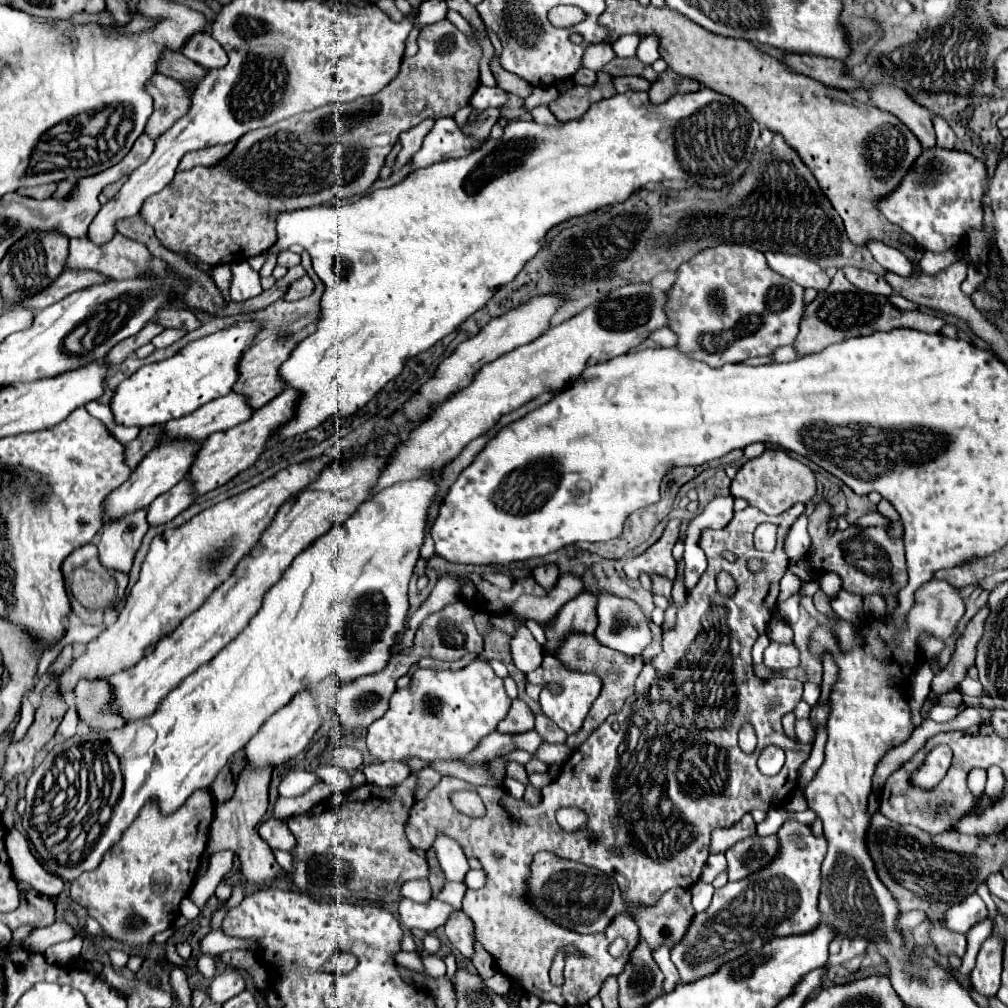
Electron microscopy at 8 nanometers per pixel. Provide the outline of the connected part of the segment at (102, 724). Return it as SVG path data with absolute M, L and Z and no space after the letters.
M80 680L76 684L76 698L78 698L78 714L80 720L86 722L92 730L112 730L120 728L124 724L122 718L114 714L114 708L110 706L112 690L106 680Z

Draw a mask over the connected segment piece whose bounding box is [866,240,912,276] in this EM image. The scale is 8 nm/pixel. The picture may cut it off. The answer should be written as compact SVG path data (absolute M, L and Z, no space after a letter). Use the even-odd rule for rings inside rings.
M868 240L868 250L872 252L874 260L882 264L886 270L892 270L900 276L910 276L912 274L912 262L896 248L880 242L880 240Z

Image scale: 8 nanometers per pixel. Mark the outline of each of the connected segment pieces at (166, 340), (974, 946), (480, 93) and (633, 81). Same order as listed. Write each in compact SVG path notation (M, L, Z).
M164 330L164 332L160 332L156 338L152 338L152 344L156 346L156 348L164 348L164 346L170 346L170 344L174 344L176 340L180 340L182 336L186 334L186 330Z
M984 918L980 922L976 922L976 926L972 926L972 930L968 930L966 938L968 938L968 948L966 948L966 954L962 958L962 966L960 966L960 974L970 974L970 970L974 968L974 960L976 960L976 954L982 946L982 942L992 934L992 922L990 918Z
M479 85L470 99L470 105L474 109L485 110L489 107L501 107L507 100L491 95L491 89L483 89L483 85Z
M618 76L618 78L614 78L614 86L616 86L616 90L620 94L628 92L628 90L644 90L644 92L648 92L652 82L648 82L642 76Z

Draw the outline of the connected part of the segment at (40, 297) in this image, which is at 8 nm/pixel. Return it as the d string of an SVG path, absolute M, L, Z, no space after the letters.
M66 270L46 290L24 300L22 306L32 310L42 310L54 302L60 302L68 294L74 294L76 290L96 286L96 282L108 282L108 278L104 278L102 274L94 274L94 270Z

